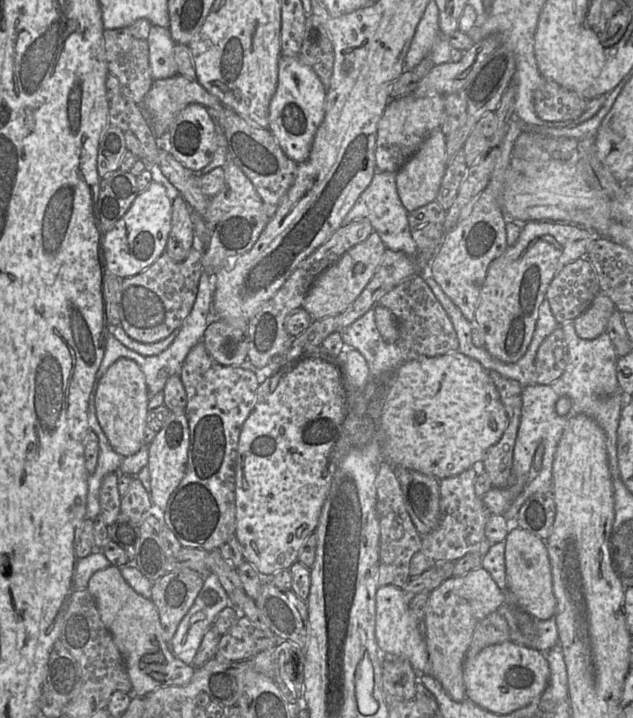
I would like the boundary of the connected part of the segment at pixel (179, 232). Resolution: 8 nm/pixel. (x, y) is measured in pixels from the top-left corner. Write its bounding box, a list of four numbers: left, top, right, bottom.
[165,196,193,262]

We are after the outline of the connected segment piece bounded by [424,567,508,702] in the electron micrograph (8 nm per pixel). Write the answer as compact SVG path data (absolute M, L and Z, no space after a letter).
M482 567L473 569L461 576L451 576L432 590L425 608L425 641L429 656L430 674L438 680L448 695L456 702L466 699L463 680L463 663L466 652L478 623L487 615L497 611L508 601L508 591L501 590L490 573Z

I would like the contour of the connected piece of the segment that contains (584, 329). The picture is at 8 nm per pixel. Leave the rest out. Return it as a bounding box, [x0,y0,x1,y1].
[573,292,617,340]

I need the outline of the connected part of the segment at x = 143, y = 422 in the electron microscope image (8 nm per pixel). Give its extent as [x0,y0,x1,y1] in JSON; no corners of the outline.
[95,358,149,456]

